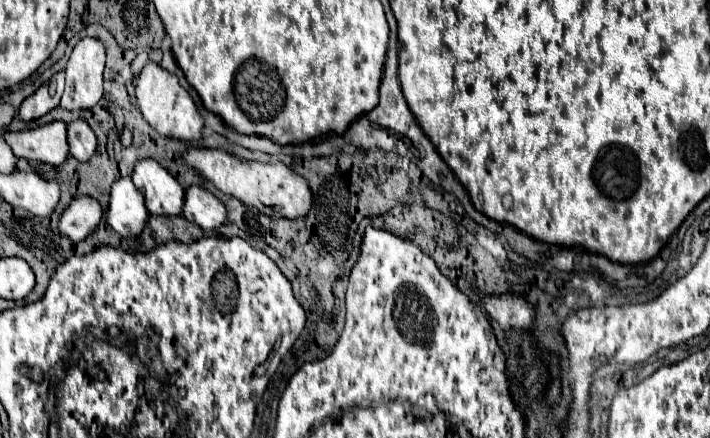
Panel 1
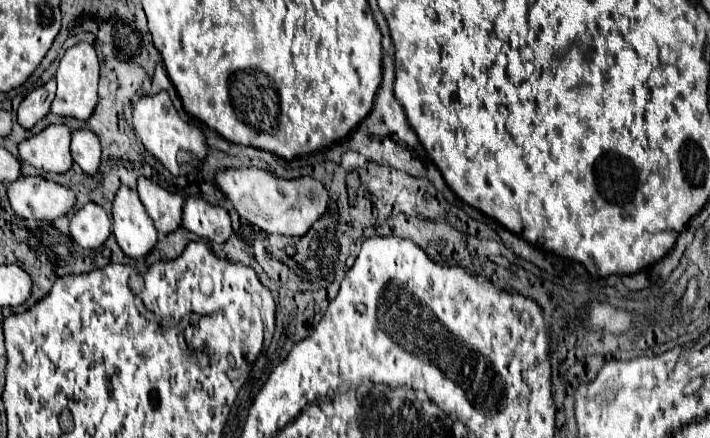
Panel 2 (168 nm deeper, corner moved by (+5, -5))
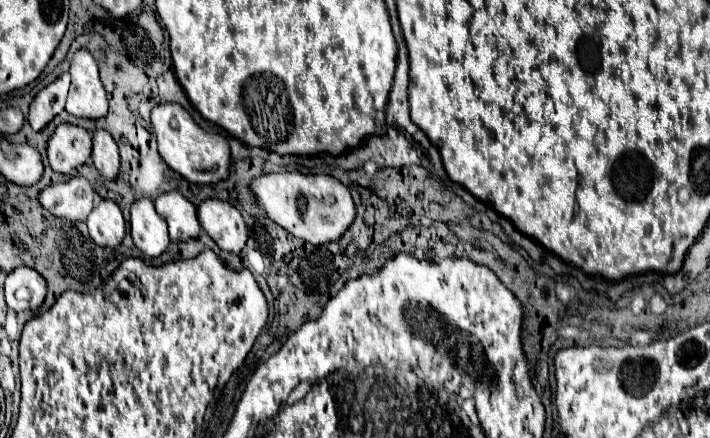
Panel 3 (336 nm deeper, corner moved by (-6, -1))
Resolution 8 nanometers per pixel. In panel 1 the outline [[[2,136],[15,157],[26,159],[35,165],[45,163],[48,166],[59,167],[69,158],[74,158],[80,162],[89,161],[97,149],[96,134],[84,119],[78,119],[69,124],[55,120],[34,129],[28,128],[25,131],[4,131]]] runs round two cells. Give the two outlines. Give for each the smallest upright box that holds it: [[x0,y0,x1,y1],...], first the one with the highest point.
[[67,119,97,162],[2,120,71,167]]

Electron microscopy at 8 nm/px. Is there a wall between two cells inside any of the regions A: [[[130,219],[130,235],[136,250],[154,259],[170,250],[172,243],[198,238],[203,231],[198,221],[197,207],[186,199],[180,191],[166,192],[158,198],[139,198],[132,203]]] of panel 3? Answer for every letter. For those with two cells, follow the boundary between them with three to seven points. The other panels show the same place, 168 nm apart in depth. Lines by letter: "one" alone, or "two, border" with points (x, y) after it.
A: two, border (153, 201), (155, 209), (166, 222), (168, 236), (172, 242)

